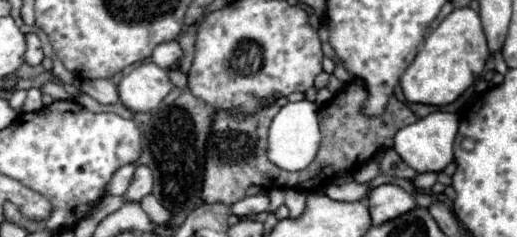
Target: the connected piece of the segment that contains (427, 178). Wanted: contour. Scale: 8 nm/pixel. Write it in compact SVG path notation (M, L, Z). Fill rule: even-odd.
M421 173L419 177L415 177L415 181L413 181L413 185L415 185L417 189L421 189L421 191L425 191L427 195L431 195L431 189L433 189L433 185L435 185L435 181L437 181L437 175L435 175L435 173Z

